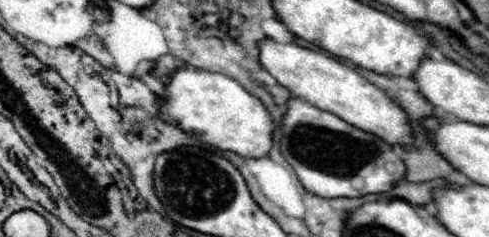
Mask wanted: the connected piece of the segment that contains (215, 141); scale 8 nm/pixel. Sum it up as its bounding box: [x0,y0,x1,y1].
[162,69,274,157]

